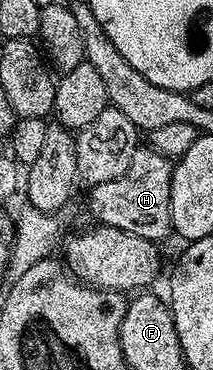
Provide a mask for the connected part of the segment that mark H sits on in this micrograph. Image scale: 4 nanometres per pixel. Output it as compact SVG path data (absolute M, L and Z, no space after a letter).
M147 145L137 146L134 157L130 157L130 166L126 168L126 173L122 173L122 177L114 177L114 181L91 184L88 207L96 218L95 222L153 241L161 241L167 235L171 236L170 181L173 166L173 160L162 153Z

